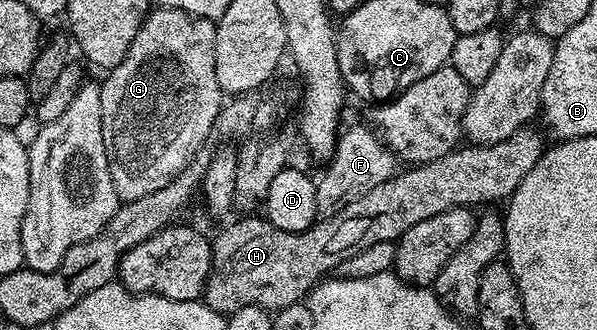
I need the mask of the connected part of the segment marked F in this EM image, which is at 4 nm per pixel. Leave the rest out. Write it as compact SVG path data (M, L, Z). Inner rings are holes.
M351 126L340 133L332 159L326 165L325 177L316 181L317 211L322 217L337 214L396 173L396 155L372 127L366 126Z

